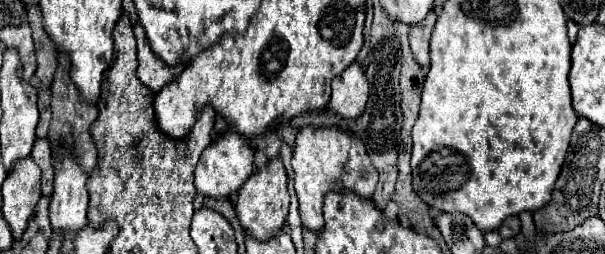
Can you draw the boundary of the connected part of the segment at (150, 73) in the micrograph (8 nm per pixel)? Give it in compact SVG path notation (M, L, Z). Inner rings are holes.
M136 22L136 26L134 26L134 34L138 40L138 62L140 62L138 78L150 90L160 92L160 88L164 88L164 84L174 80L176 74L180 74L184 70L184 64L180 62L176 66L168 66L160 56L156 56L150 48L148 36L144 34L144 28L140 26L140 22Z

